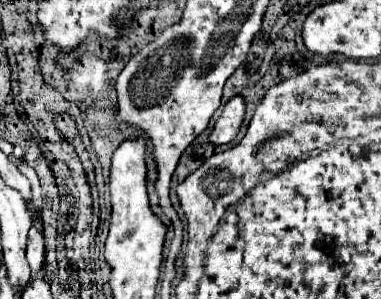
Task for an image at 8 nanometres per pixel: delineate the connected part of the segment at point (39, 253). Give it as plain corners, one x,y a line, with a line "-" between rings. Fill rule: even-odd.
37,227
29,229
27,261
31,265
31,279
37,279
41,269
45,267
45,241
43,241
43,233

